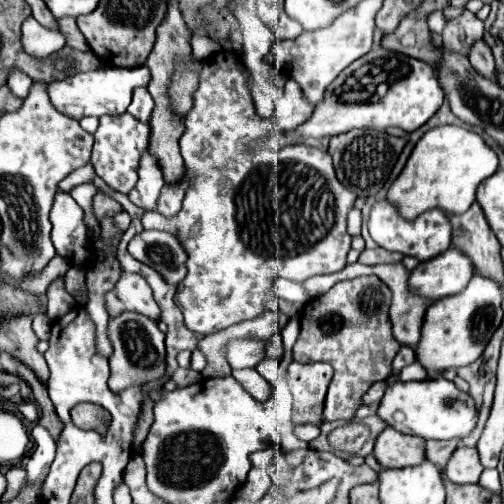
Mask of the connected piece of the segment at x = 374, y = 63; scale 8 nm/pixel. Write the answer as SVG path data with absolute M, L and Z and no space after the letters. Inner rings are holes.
M386 48L380 50L372 50L370 54L358 58L352 66L348 66L324 92L324 98L316 104L314 114L300 124L294 130L288 130L284 134L284 144L296 144L298 140L306 140L306 138L324 138L324 136L338 136L344 132L350 132L354 128L378 128L378 130L386 130L390 126L402 128L406 132L414 132L416 128L420 128L422 124L426 124L442 106L444 100L444 92L436 80L436 74L432 70L430 64L398 54L398 52L390 52ZM356 68L368 68L382 72L382 82L378 86L384 86L386 92L378 98L376 94L370 94L370 98L366 98L364 102L342 102L342 86L364 86L360 84L360 78L350 76Z

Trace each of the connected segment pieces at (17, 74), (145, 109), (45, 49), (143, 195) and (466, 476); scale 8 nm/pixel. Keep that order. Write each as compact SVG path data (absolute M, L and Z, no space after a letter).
M12 68L10 76L8 76L8 88L18 96L18 98L24 98L28 94L28 88L30 88L30 78L18 70L18 68Z
M138 88L134 92L132 104L128 106L128 114L132 114L134 118L138 118L144 124L150 124L150 116L154 110L154 100L150 96L150 92L146 88Z
M32 16L22 22L22 48L32 58L48 58L58 52L66 44L62 32L48 32L48 28L40 28Z
M144 150L138 166L138 182L128 196L136 206L144 210L156 210L156 200L160 196L162 186L164 186L162 168L150 154L150 150Z
M466 446L456 448L456 452L452 454L452 458L446 464L446 476L448 476L448 480L452 480L456 484L478 482L482 470L484 468L478 460L476 448L466 448Z

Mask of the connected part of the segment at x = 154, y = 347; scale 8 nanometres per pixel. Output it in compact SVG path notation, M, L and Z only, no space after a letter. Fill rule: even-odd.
M122 312L108 322L108 340L112 344L110 368L112 376L108 380L110 390L120 392L132 384L148 384L166 374L166 348L164 332L158 330L158 322L142 316L138 312Z

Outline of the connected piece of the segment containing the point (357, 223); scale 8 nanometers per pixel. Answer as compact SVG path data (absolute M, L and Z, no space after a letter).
M354 208L348 214L348 234L350 236L358 236L360 234L360 226L362 226L362 212L358 208Z

